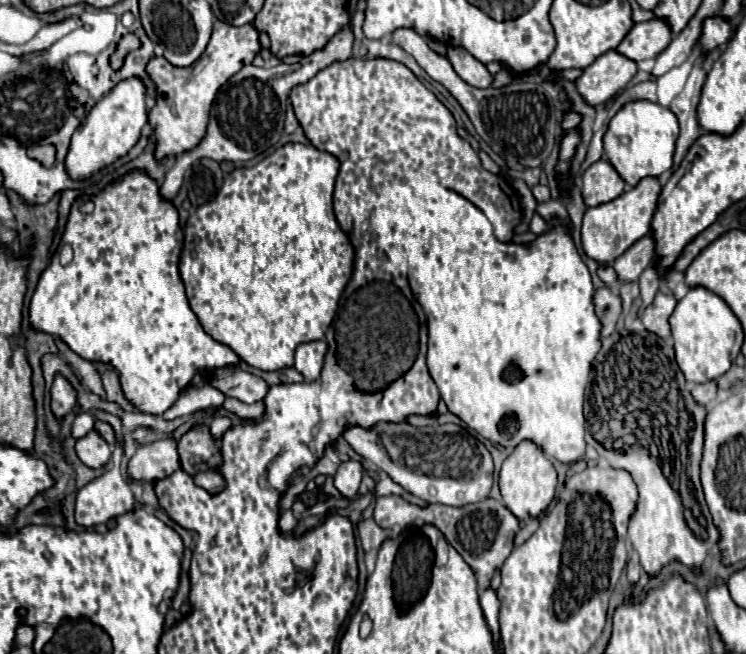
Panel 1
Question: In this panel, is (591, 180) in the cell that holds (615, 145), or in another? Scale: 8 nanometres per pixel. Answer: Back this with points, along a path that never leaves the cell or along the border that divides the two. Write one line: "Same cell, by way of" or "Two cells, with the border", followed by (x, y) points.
Two cells, with the border (604, 157), (614, 166), (614, 169), (616, 169), (616, 171), (620, 174), (620, 177), (622, 177), (622, 179), (626, 181), (628, 187)

